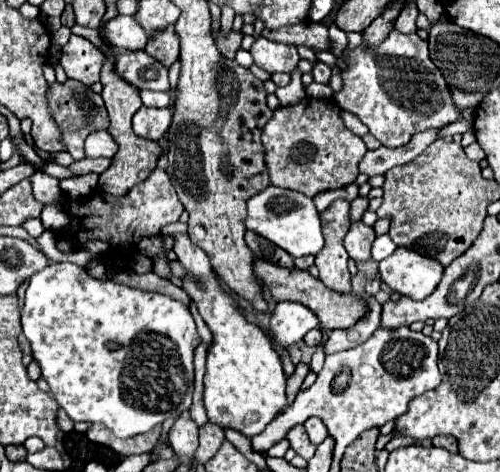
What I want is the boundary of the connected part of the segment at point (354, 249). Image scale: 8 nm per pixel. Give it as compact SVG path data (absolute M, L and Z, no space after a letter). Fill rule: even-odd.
M355 221L349 227L349 233L345 235L345 249L355 261L367 261L369 259L369 247L375 239L373 227L367 227L363 221Z

